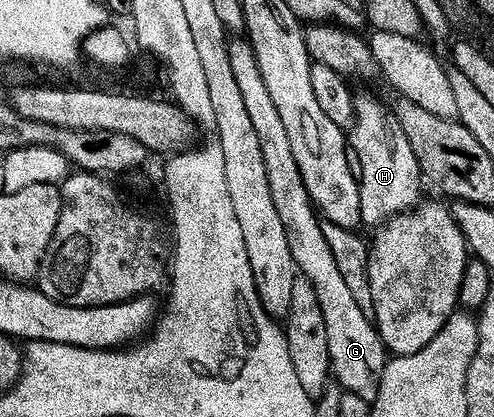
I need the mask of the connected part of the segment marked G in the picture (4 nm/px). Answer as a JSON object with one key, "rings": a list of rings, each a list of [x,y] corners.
{"rings":[[[243,37],[232,38],[228,42],[227,53],[233,78],[245,100],[245,109],[253,120],[253,129],[257,129],[257,141],[261,141],[265,174],[269,177],[273,205],[281,217],[281,226],[285,229],[285,241],[289,241],[289,253],[293,253],[298,272],[313,285],[317,302],[321,304],[321,314],[325,317],[325,333],[329,336],[329,357],[334,382],[343,391],[357,393],[357,397],[368,401],[373,400],[379,392],[381,373],[387,364],[389,352],[383,345],[372,316],[361,313],[361,305],[357,305],[353,292],[347,288],[345,277],[341,277],[341,272],[333,261],[329,241],[325,241],[323,223],[303,184],[301,169],[297,169],[297,161],[293,161],[289,136],[285,134],[285,125],[273,100],[269,98],[269,89],[265,89],[265,81],[261,81],[261,69],[257,69],[257,57],[251,44]]]}

